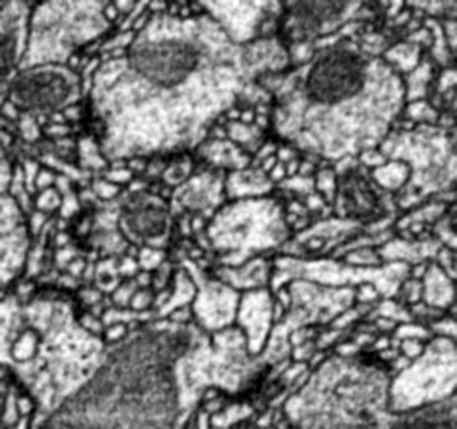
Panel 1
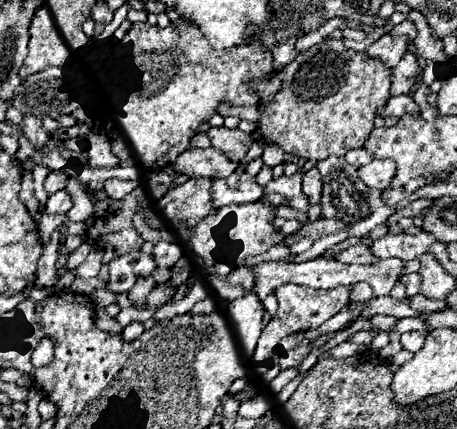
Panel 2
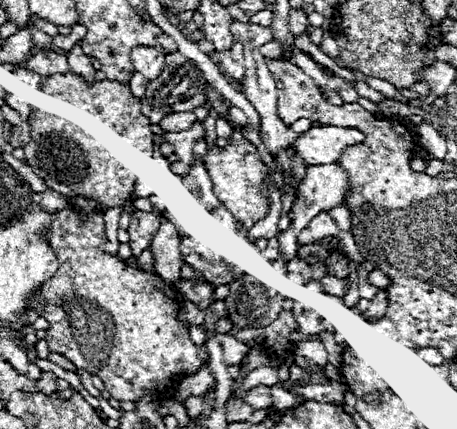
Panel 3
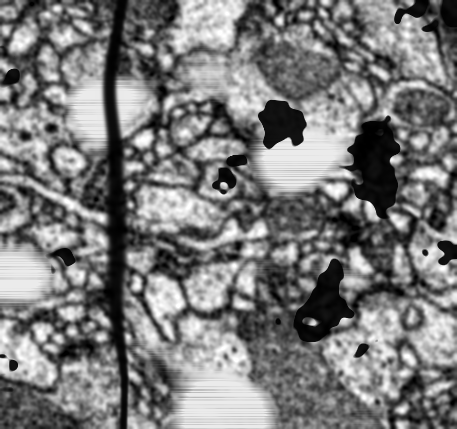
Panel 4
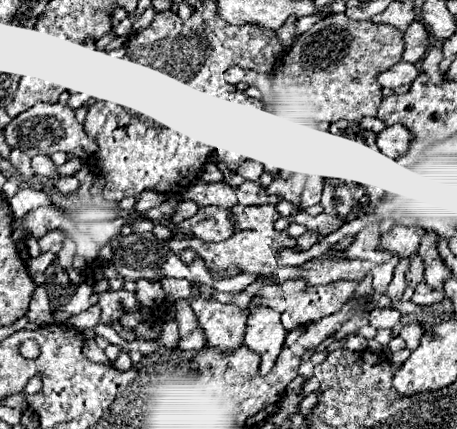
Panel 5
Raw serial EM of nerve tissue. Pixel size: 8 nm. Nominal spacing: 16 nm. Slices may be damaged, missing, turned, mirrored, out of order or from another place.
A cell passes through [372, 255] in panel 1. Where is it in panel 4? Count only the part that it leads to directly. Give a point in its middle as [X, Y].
[96, 241]

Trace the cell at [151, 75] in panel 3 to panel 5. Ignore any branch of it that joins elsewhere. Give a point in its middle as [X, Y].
[394, 139]

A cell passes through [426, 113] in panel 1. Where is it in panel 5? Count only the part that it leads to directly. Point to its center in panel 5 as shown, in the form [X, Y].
[402, 74]

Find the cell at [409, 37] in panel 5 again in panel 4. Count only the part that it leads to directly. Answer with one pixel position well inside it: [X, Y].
[47, 62]

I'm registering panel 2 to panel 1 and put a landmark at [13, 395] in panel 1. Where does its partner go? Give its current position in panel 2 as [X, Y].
[35, 400]

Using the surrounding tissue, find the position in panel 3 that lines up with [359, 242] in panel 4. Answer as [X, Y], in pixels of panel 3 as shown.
[294, 355]

